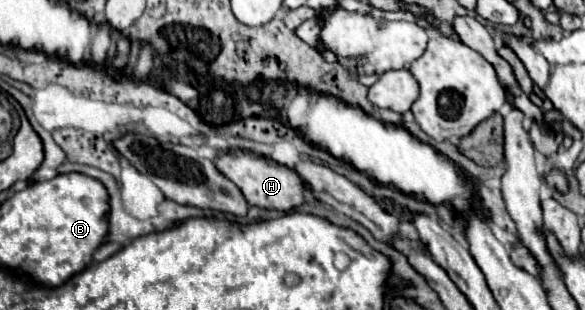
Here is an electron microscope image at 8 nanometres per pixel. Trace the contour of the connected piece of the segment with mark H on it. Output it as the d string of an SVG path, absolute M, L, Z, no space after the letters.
M229 152L229 154L215 158L215 164L229 180L233 180L241 188L243 196L247 198L251 206L259 206L265 210L291 212L307 202L309 186L305 186L305 182L301 182L301 178L297 178L297 174L293 174L293 170L289 168L275 166L275 164L265 162L263 158L255 158L249 154L237 154L237 152Z

